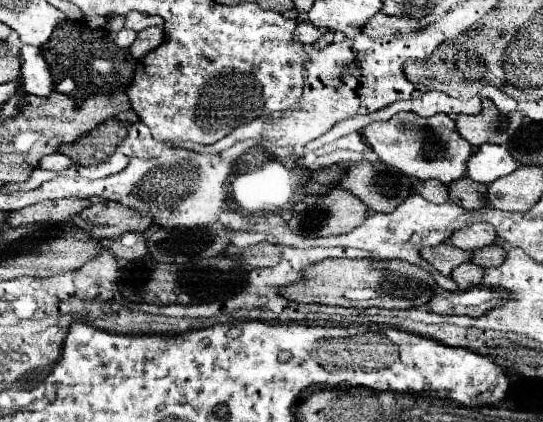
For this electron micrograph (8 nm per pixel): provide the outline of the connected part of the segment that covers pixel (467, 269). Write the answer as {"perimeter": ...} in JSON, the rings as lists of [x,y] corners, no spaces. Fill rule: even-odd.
{"perimeter":[[[472,262],[460,264],[460,266],[454,268],[452,274],[450,274],[450,278],[458,284],[458,290],[468,290],[468,288],[480,286],[482,276],[484,276],[484,268],[478,266],[478,264],[472,264]]]}

